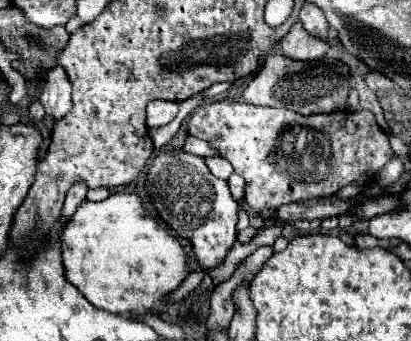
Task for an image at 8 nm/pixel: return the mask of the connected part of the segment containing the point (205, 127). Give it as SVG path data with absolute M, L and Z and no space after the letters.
M221 100L209 106L199 106L189 120L189 134L209 142L219 154L231 162L235 174L245 178L245 204L255 210L277 210L281 204L327 198L343 186L373 184L377 170L391 160L387 136L379 130L375 116L369 110L339 110L321 116L299 116L283 108L263 108L235 100Z

